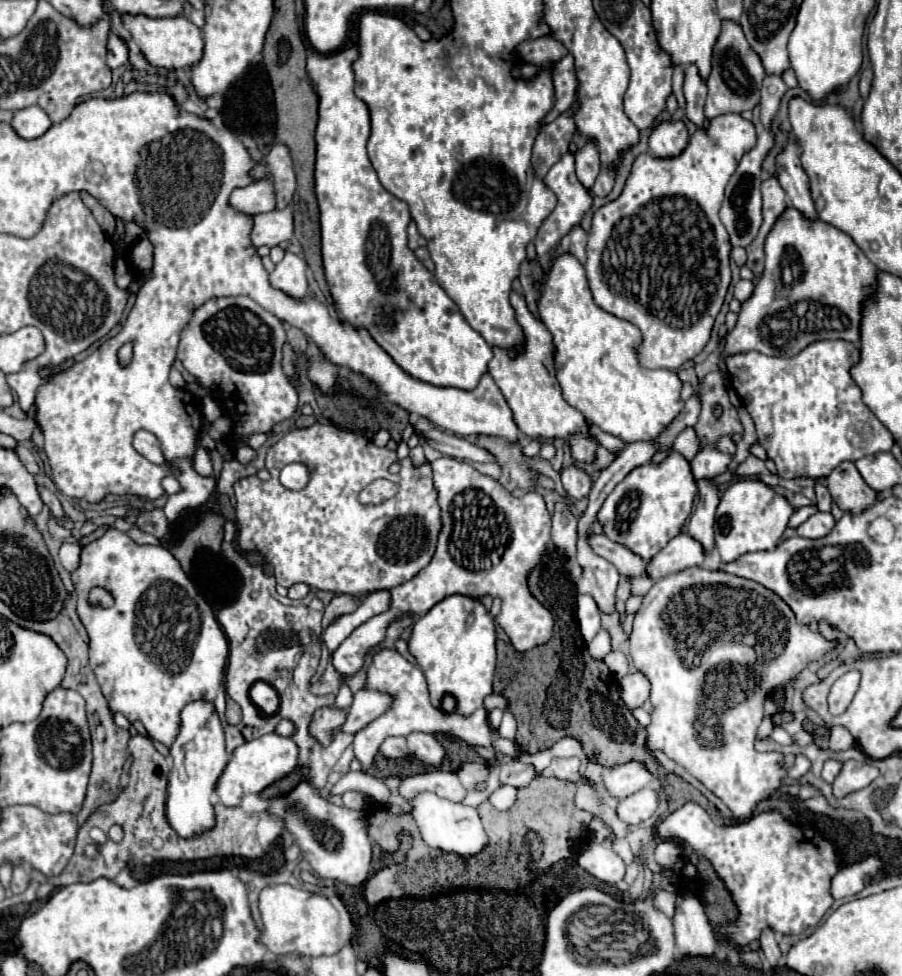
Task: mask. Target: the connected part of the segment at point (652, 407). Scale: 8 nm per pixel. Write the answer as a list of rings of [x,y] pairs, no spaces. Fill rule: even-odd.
[[[560,254],[552,262],[552,268],[544,274],[538,308],[540,308],[542,322],[554,336],[556,378],[560,382],[564,400],[576,410],[580,410],[602,432],[618,436],[628,444],[642,442],[642,440],[654,442],[682,412],[684,408],[684,402],[680,398],[682,380],[678,378],[678,374],[664,368],[650,370],[640,364],[636,348],[642,342],[642,332],[634,324],[620,320],[594,304],[584,266],[572,254]]]

